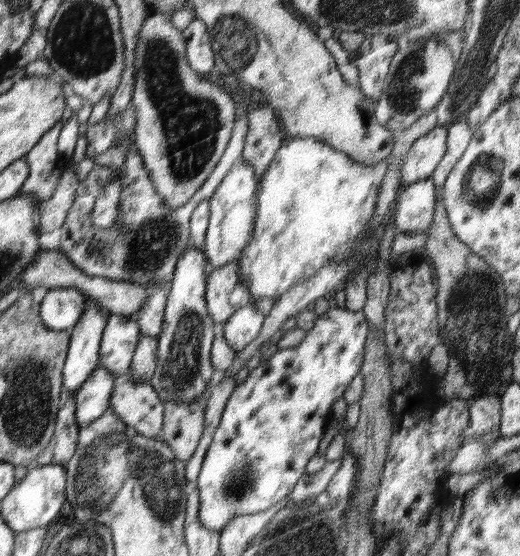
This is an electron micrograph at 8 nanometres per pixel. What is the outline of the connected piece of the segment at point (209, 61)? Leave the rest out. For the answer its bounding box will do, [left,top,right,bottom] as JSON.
[183,18,216,75]

